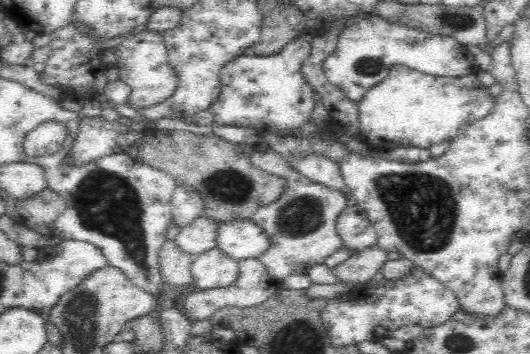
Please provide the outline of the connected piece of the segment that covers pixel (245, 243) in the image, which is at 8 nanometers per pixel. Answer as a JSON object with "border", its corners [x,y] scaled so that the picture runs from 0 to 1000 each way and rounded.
{"border":[[[472,619],[415,630],[406,675],[406,698],[447,737],[483,729],[508,686],[506,669]]]}

